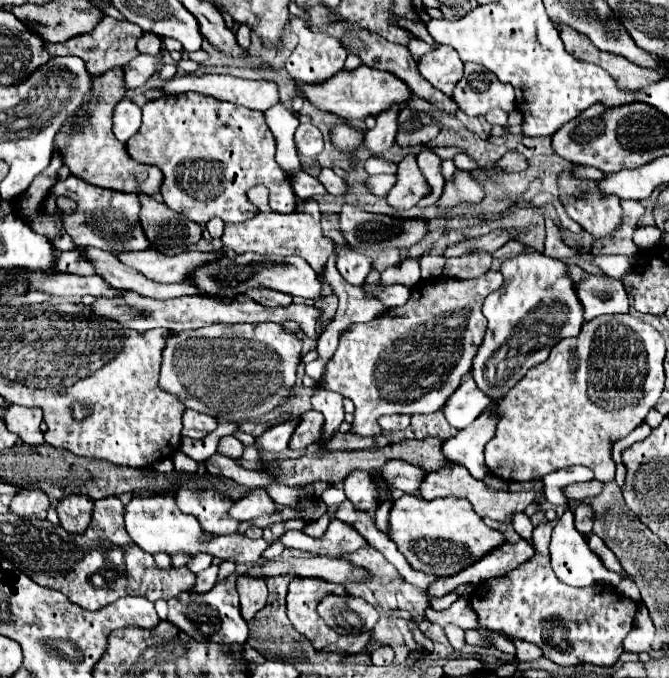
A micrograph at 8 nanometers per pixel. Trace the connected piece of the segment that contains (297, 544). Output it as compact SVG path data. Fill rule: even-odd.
M337 518L331 520L327 532L321 538L313 538L313 536L307 536L305 532L291 530L279 536L279 540L275 542L281 542L285 548L295 548L295 550L331 556L331 558L339 558L339 556L357 552L359 548L369 544L351 524L341 522Z

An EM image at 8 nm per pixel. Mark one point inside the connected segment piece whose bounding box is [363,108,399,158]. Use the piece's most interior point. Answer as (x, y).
(379, 140)

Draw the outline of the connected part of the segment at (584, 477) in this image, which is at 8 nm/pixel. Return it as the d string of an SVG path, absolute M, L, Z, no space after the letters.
M583 466L551 472L551 474L547 474L543 478L545 500L555 504L555 506L567 508L569 506L569 498L565 494L565 488L569 484L577 484L577 482L586 482L587 480L593 480L593 472L589 472L589 468L583 468Z

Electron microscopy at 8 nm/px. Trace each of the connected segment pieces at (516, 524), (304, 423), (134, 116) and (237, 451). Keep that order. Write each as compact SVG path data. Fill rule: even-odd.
M517 512L517 514L511 518L511 524L513 524L513 528L521 534L521 538L525 538L525 540L531 542L531 532L533 532L535 526L531 524L529 516L525 516L523 512Z
M309 410L301 416L301 422L291 436L289 448L291 450L305 450L307 446L321 440L321 432L323 432L323 414Z
M123 98L113 112L113 134L127 142L141 126L141 108L133 104L129 98Z
M223 436L223 438L219 440L217 452L235 460L235 458L241 458L241 454L243 454L243 444L241 444L235 436Z

